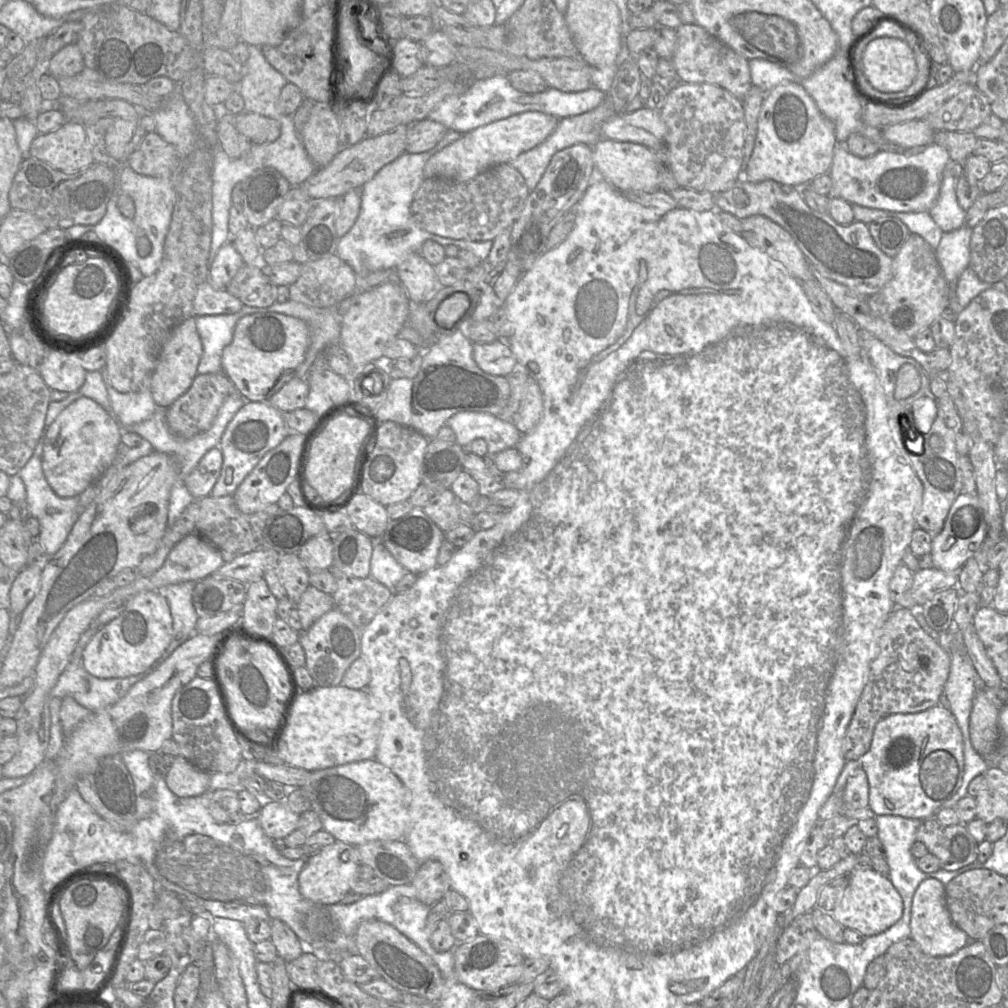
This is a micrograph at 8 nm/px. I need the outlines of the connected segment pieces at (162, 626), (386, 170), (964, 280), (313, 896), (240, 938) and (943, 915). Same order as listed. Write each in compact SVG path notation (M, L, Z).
M156 591L140 592L123 612L100 627L82 653L83 668L101 678L124 678L146 671L166 650L172 638L172 617L164 596Z
M432 149L422 153L403 153L380 169L361 188L361 208L352 228L338 239L336 254L345 261L357 277L383 269L395 269L409 254L420 252L423 243L433 240L443 247L455 245L470 250L482 262L487 261L493 241L468 241L452 239L429 233L420 228L410 212L414 195L419 190L424 177L426 162L433 156Z
M967 267L961 273L956 289L954 290L954 295L952 295L950 303L951 313L953 310L953 313L958 314L973 298L990 288L997 289L1001 292L1007 291L1003 280L995 283L983 282L970 267Z
M335 841L306 858L305 865L298 876L299 891L305 899L316 904L340 903L351 891L353 883L358 880L360 864L357 846Z
M211 917L212 937L222 941L238 962L245 962L246 956L254 956L254 945L248 939L244 923L236 920Z
M935 878L920 883L913 896L911 910L911 936L930 956L941 957L956 953L967 945L969 935L951 919L946 906L945 885Z

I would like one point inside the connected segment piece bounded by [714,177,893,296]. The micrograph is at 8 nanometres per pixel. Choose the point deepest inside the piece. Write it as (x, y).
(860, 265)

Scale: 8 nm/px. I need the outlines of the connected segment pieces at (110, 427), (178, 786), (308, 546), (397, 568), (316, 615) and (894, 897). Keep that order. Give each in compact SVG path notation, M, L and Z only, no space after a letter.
M81 397L50 425L42 454L47 482L61 498L78 496L110 468L121 444L122 426L93 399Z
M177 756L165 781L176 796L194 797L209 790L210 773L197 768L184 757Z
M322 532L310 538L299 550L298 557L309 573L330 569L334 560L332 535Z
M376 541L370 560L370 576L389 589L395 585L408 571L397 562L381 541Z
M309 585L295 605L300 616L302 630L308 630L322 615L334 607L332 595Z
M855 869L849 874L848 885L832 915L844 928L857 930L865 937L870 937L894 925L902 917L903 909L903 899L888 877L874 869Z

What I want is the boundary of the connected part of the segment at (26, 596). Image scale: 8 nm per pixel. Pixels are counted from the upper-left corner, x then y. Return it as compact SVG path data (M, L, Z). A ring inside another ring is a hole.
M24 567L14 580L10 589L11 609L22 614L39 591L43 569Z

